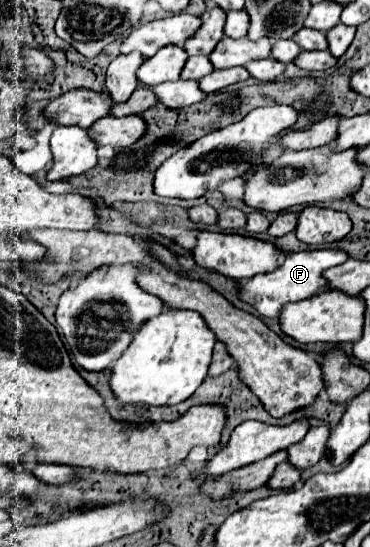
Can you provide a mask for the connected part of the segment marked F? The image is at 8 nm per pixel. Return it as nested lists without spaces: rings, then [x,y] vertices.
[[[313,249],[313,251],[287,253],[283,257],[283,261],[279,261],[275,271],[261,273],[261,275],[255,275],[251,279],[237,281],[239,299],[249,303],[251,307],[255,307],[263,317],[277,317],[279,307],[283,307],[283,303],[301,301],[301,299],[313,297],[319,291],[323,291],[323,287],[327,285],[327,281],[321,277],[323,271],[329,269],[329,267],[335,267],[343,261],[347,261],[347,253],[339,251],[339,249]]]

